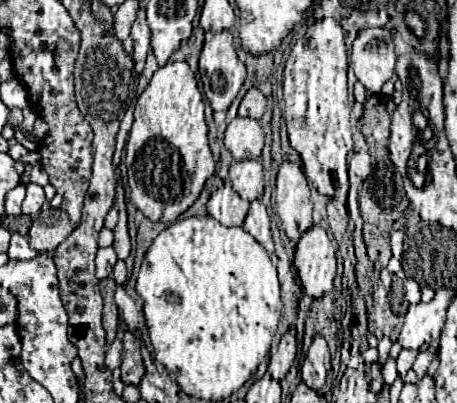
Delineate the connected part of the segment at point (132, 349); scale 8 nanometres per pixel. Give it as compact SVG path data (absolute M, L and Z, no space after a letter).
M124 332L122 342L124 342L124 358L122 358L122 366L120 366L122 368L122 382L138 386L144 376L144 364L140 358L138 340L132 332Z

